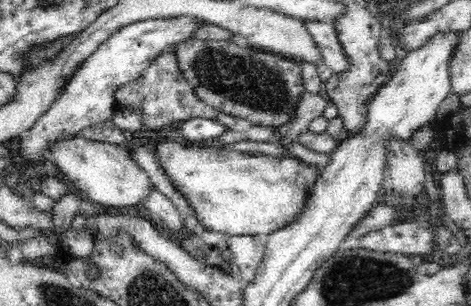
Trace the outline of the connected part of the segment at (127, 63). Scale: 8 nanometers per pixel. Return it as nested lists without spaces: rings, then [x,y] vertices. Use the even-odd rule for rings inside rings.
[[[176,16],[168,19],[145,19],[115,31],[81,63],[69,79],[64,92],[22,136],[18,149],[22,161],[25,164],[40,163],[46,159],[44,153],[47,145],[54,143],[56,139],[81,135],[82,129],[94,128],[99,123],[111,120],[118,105],[114,98],[116,91],[126,83],[138,79],[140,73],[162,52],[172,50],[176,43],[192,39],[192,33],[200,25],[208,25],[208,22],[188,16]]]

